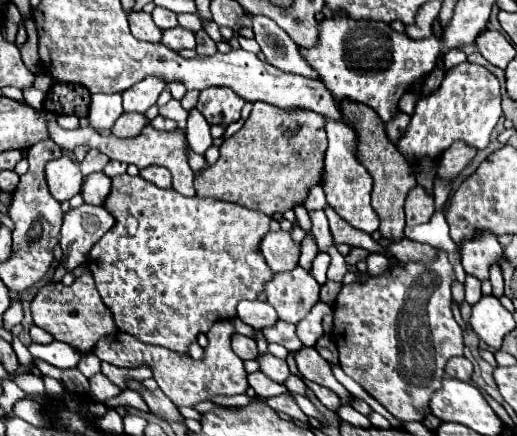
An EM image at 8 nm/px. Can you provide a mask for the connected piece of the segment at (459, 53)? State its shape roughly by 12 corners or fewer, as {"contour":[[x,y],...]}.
{"contour":[[452,48],[444,56],[444,66],[452,66],[466,60],[462,48]]}

